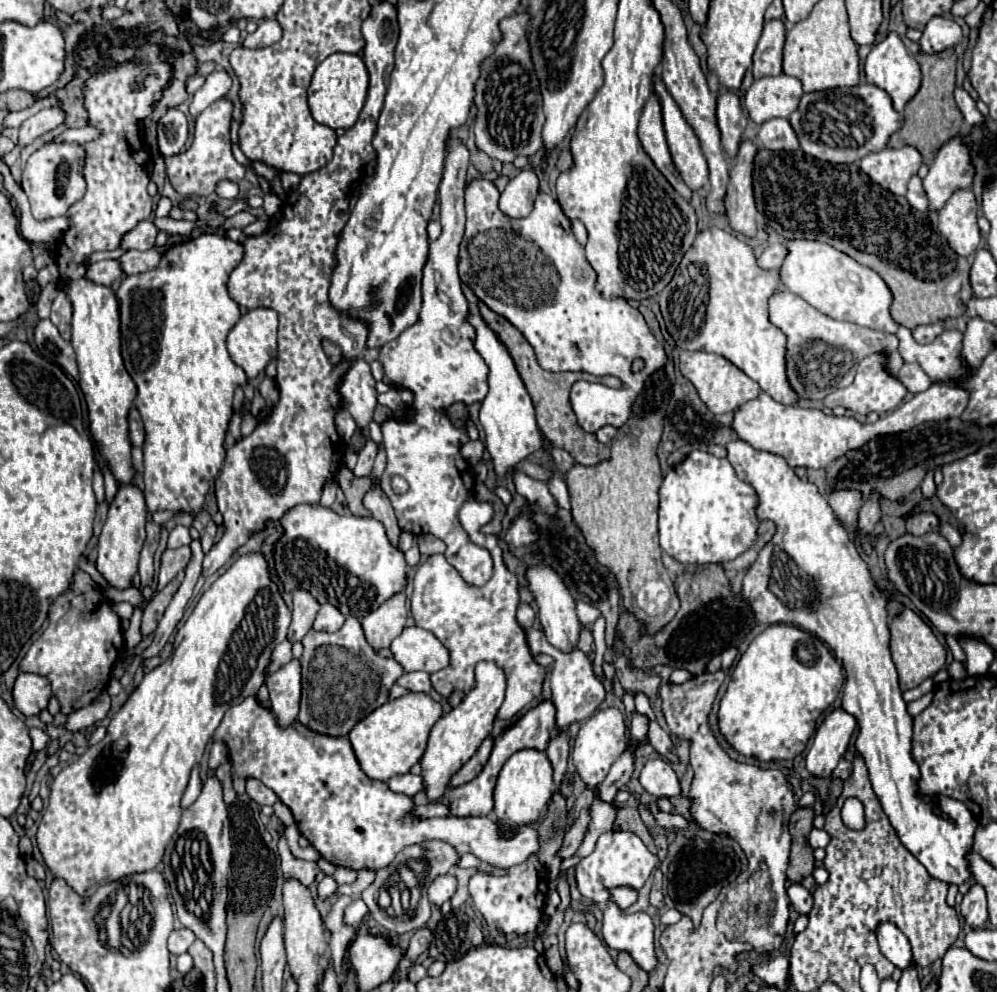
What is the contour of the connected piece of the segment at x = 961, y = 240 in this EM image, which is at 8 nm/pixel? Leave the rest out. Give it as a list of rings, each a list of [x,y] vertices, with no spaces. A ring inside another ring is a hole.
[[[970,188],[956,190],[938,212],[938,230],[946,236],[956,254],[970,256],[980,244],[976,212],[978,206]]]

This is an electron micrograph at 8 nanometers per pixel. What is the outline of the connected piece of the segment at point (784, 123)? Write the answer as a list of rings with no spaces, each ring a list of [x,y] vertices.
[[[774,118],[760,126],[758,138],[768,150],[798,150],[798,138],[786,118]]]

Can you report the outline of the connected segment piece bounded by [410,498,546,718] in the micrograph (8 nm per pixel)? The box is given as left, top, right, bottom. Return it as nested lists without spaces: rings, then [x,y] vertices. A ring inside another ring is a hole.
[[[470,498],[460,510],[460,524],[468,538],[490,550],[494,562],[492,578],[476,588],[468,586],[460,574],[446,562],[442,554],[430,556],[414,576],[414,592],[412,592],[412,616],[418,626],[430,630],[450,652],[450,664],[440,672],[430,674],[432,686],[438,694],[450,696],[452,690],[468,692],[474,686],[474,666],[480,660],[492,660],[506,670],[506,698],[498,712],[498,718],[512,718],[516,712],[526,708],[536,696],[540,696],[542,682],[546,676],[546,668],[536,664],[530,654],[526,634],[522,626],[516,622],[516,608],[518,608],[518,582],[512,572],[506,570],[502,562],[502,550],[498,548],[498,538],[492,534],[482,534],[480,526],[490,522],[492,506],[476,502]]]

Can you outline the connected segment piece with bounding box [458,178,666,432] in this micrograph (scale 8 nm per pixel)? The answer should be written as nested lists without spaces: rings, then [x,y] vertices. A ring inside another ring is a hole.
[[[474,178],[466,186],[466,234],[460,244],[460,260],[458,260],[460,280],[496,314],[504,316],[510,324],[514,324],[526,340],[532,344],[536,358],[544,370],[560,372],[588,372],[596,376],[616,376],[622,380],[622,388],[610,392],[590,392],[590,388],[570,392],[572,408],[578,416],[578,424],[586,432],[596,432],[604,424],[612,424],[620,428],[628,416],[630,406],[636,400],[638,392],[644,386],[644,380],[664,366],[666,354],[660,342],[648,330],[642,314],[632,308],[626,300],[604,300],[594,286],[594,270],[586,262],[584,246],[572,234],[570,220],[564,216],[556,198],[540,192],[534,210],[530,216],[514,220],[506,218],[498,210],[498,188],[486,178]],[[640,358],[644,360],[644,368],[636,374],[632,372],[632,362]]]

